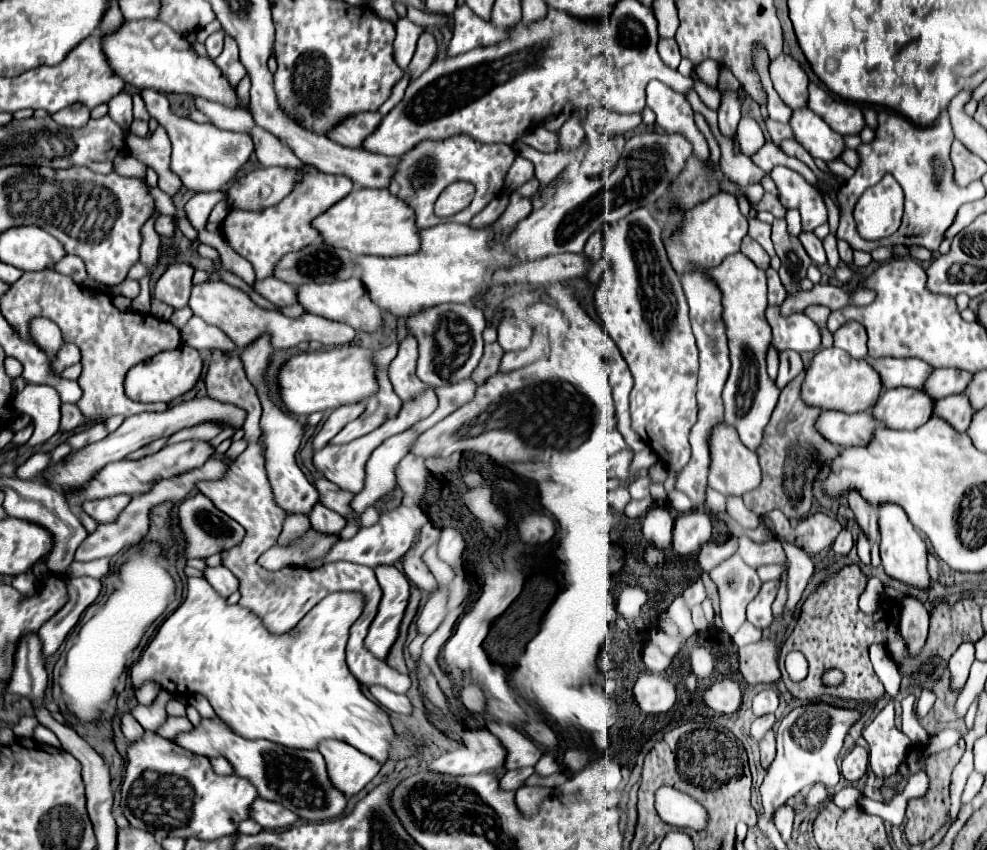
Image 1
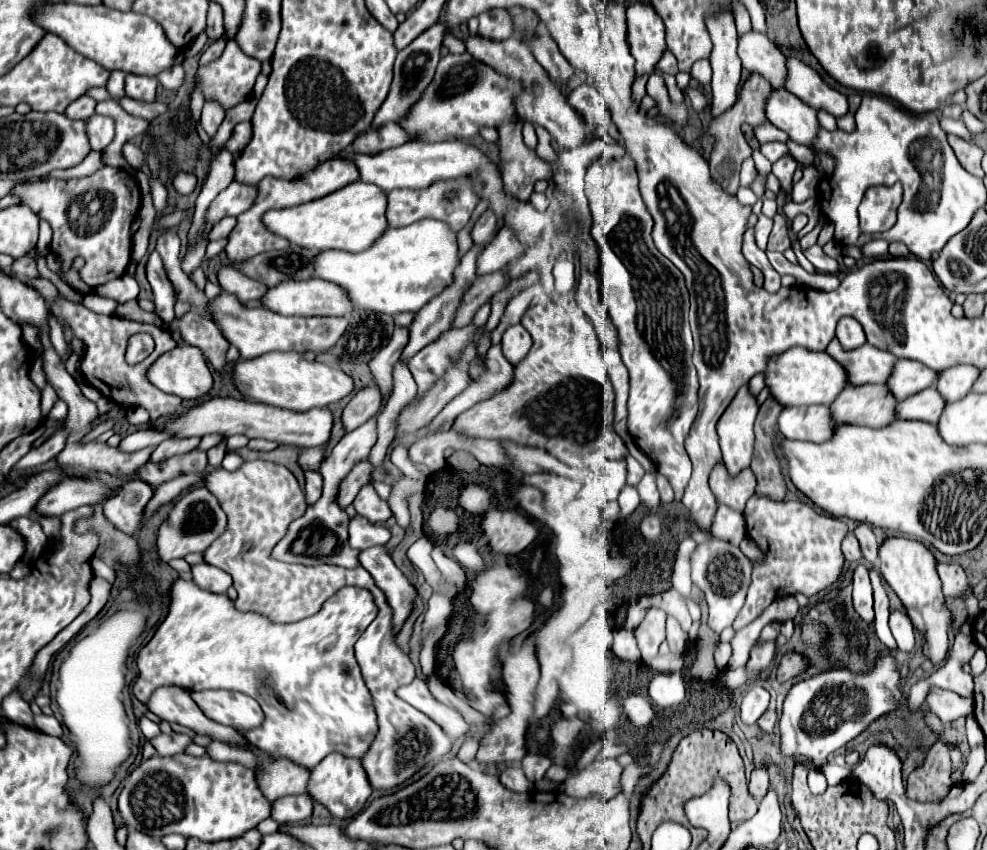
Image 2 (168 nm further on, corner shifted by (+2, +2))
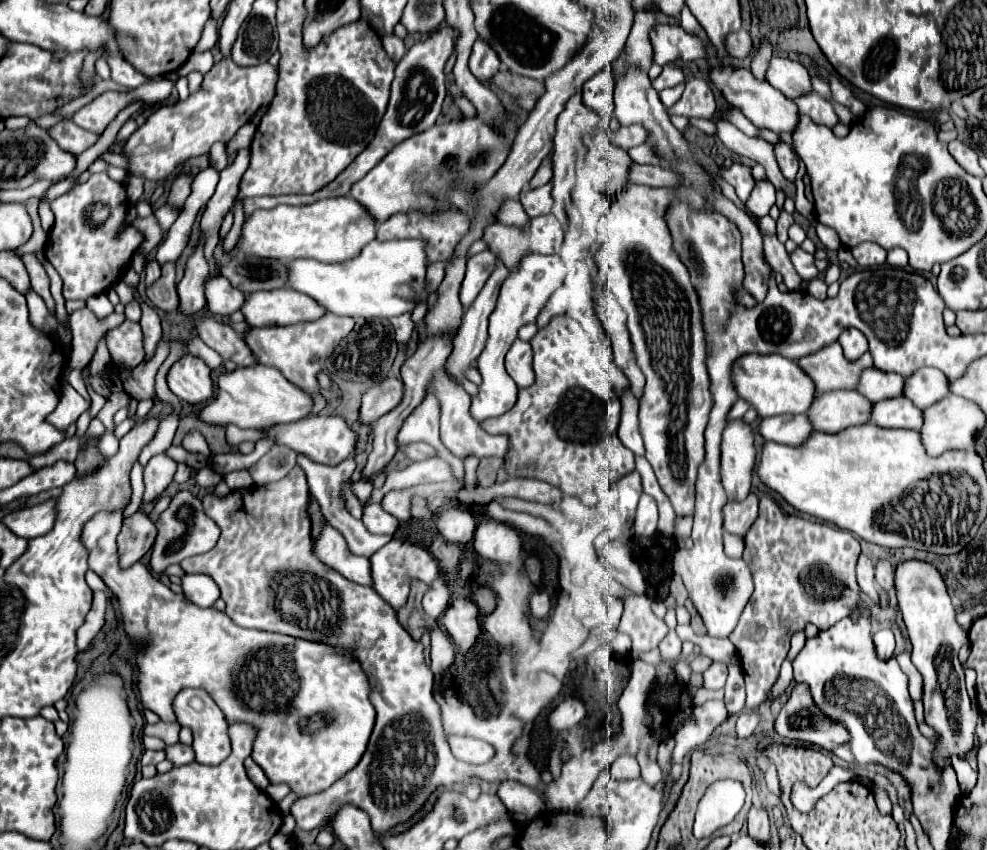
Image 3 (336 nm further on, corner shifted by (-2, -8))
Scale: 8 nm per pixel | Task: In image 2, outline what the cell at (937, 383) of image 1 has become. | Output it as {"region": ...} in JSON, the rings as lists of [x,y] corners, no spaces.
{"region":[[[898,360],[896,370],[892,370],[892,378],[888,378],[888,388],[896,394],[898,400],[918,394],[936,384],[938,372],[916,362],[916,360]]]}

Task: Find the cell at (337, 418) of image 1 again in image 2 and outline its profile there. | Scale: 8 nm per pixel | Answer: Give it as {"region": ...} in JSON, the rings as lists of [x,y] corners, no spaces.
{"region":[[[374,384],[358,390],[342,412],[344,430],[350,432],[356,426],[364,424],[364,420],[368,420],[372,414],[376,414],[380,410],[380,402],[382,402],[382,398],[380,398],[380,392],[376,390]]]}

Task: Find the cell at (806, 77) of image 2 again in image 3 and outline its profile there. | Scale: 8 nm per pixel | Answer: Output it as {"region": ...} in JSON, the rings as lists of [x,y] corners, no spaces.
{"region":[[[774,56],[766,70],[766,80],[770,86],[780,90],[786,98],[796,98],[810,92],[810,74],[808,70],[790,58]]]}

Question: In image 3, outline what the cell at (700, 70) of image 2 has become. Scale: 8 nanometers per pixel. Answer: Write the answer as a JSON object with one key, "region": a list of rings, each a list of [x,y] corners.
{"region":[[[686,4],[684,5],[681,12],[680,25],[686,32],[699,35],[700,38],[702,38],[704,44],[707,44],[709,42],[704,29],[700,26]]]}

